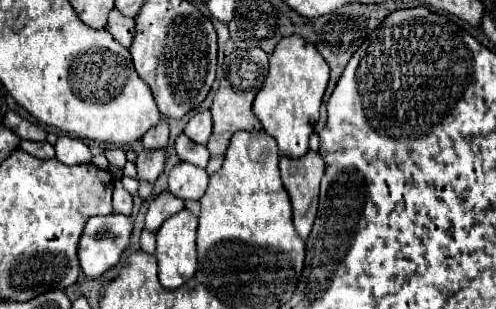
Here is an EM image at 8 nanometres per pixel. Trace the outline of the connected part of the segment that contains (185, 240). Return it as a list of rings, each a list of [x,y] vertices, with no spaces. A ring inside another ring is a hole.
[[[188,209],[178,211],[176,215],[168,217],[156,233],[156,259],[158,259],[158,279],[162,287],[176,289],[184,285],[196,273],[196,227],[198,217],[192,215]]]

